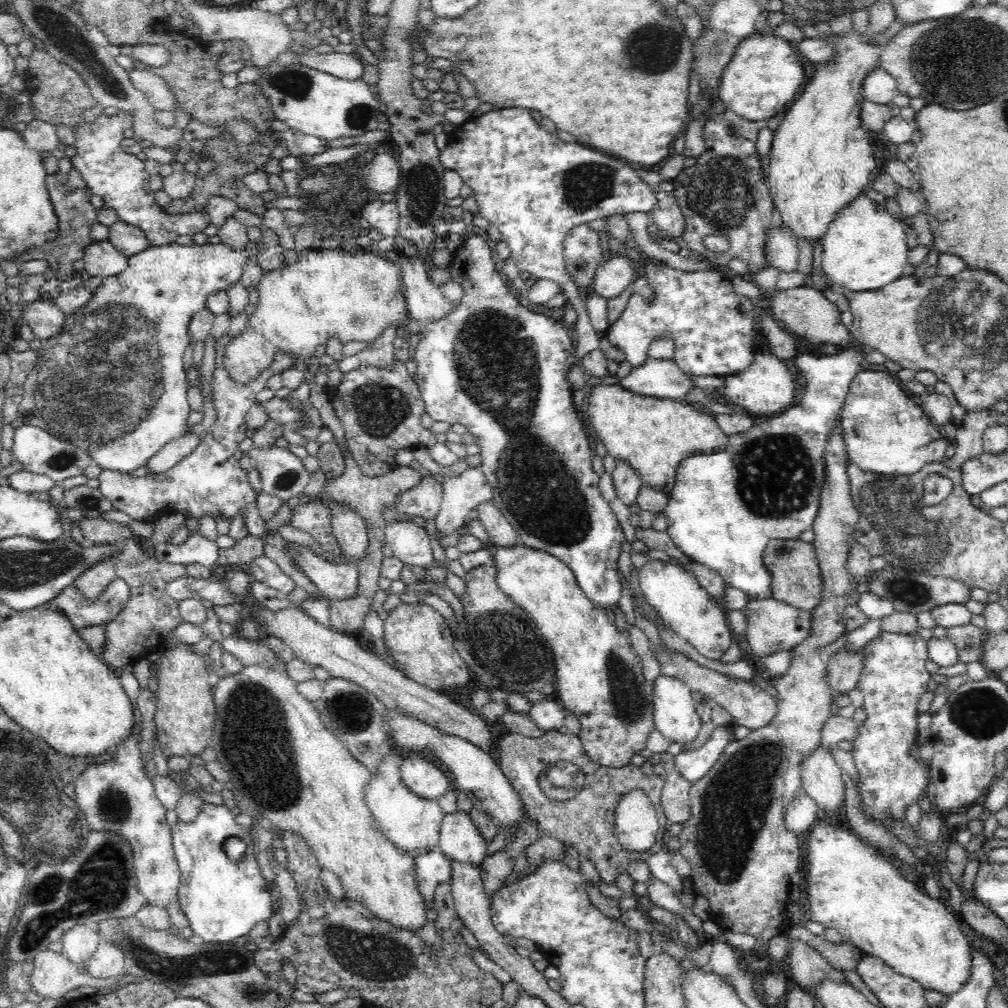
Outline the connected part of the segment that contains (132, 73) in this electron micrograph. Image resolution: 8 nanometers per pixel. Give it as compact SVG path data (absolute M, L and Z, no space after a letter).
M138 66L128 69L130 81L134 89L140 90L156 111L174 111L175 96L172 95L167 83L156 74L152 74L146 67Z

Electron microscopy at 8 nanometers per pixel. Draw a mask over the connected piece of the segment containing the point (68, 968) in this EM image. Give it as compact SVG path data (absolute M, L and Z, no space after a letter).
M51 948L34 958L34 970L29 978L32 991L42 999L62 1000L71 990L94 984L94 980L86 980L84 973L60 951Z

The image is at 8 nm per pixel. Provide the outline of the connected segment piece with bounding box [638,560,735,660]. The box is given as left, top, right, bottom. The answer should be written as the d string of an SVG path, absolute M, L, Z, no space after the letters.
M648 560L638 570L638 582L640 582L640 592L644 594L644 599L655 608L657 616L665 626L678 632L678 635L688 641L702 656L719 660L728 650L730 643L735 640L724 609L720 610L714 604L716 598L708 596L690 567L672 564L672 562Z

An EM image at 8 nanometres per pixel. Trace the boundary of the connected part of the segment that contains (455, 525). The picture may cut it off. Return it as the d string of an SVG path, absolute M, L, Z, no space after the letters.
M480 466L468 467L459 476L444 478L444 497L434 518L434 536L437 540L439 535L457 533L469 512L478 504L491 501L493 496L492 488Z

